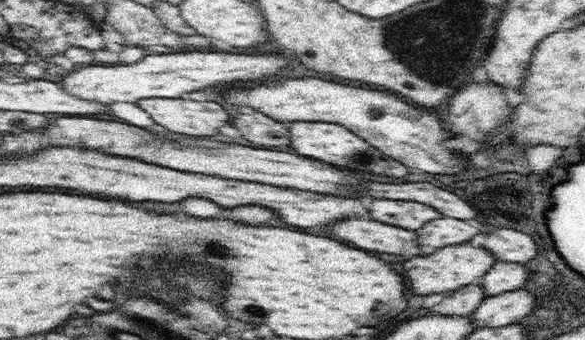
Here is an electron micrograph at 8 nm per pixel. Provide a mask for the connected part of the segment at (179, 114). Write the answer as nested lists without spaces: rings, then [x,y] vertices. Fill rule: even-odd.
[[[147,98],[139,99],[138,106],[149,113],[149,117],[156,123],[156,127],[162,126],[165,130],[183,135],[193,135],[196,141],[204,141],[209,136],[217,135],[219,128],[231,123],[227,112],[219,104],[213,101],[194,101],[189,99]]]

